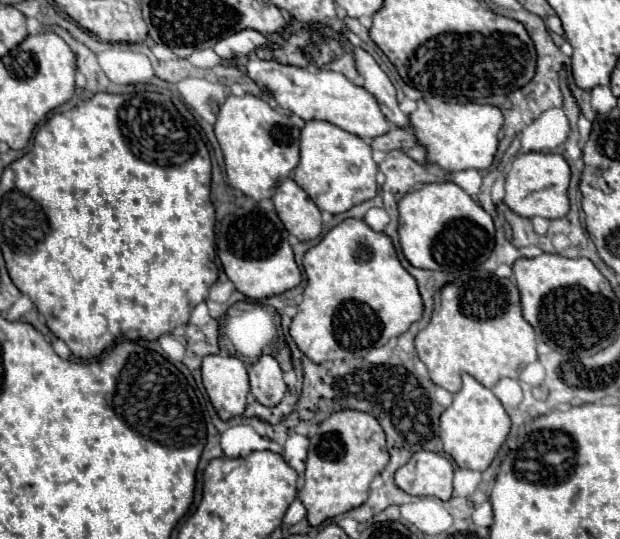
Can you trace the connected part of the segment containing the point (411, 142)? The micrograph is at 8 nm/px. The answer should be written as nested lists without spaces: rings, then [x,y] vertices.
[[[390,126],[390,130],[382,136],[376,136],[370,140],[370,146],[374,150],[394,150],[394,148],[402,148],[412,160],[416,160],[418,164],[426,164],[426,158],[424,158],[424,150],[416,144],[416,138],[412,134],[408,134],[404,128],[398,128],[398,126]]]

